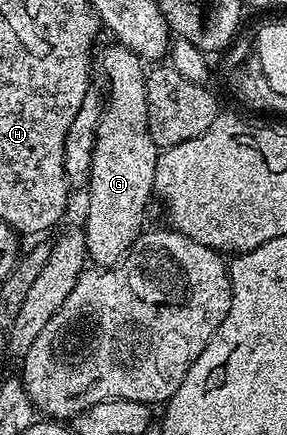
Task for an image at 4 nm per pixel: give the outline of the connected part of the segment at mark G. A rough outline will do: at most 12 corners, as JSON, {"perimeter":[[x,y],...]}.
{"perimeter":[[111,44],[81,229],[118,266],[144,233],[161,153],[143,59]]}

